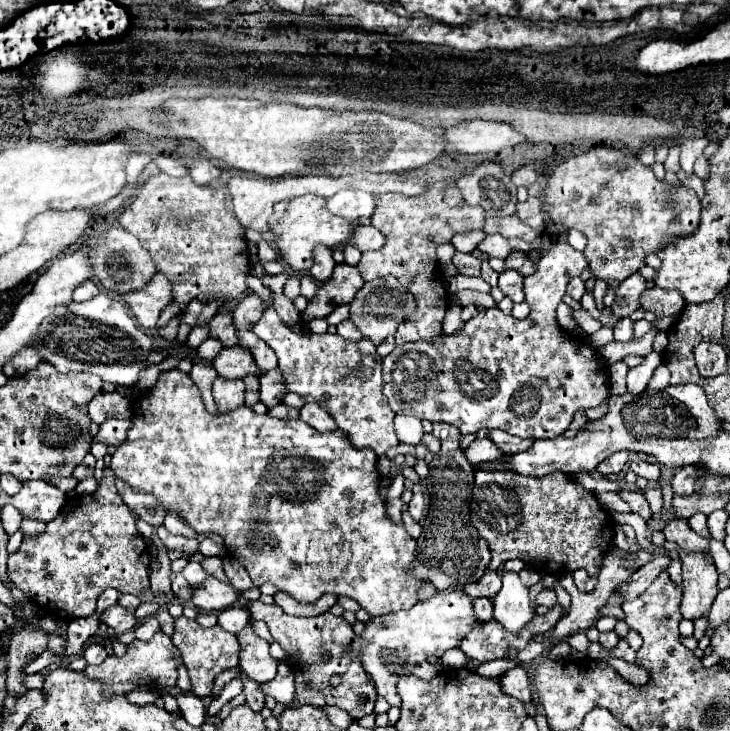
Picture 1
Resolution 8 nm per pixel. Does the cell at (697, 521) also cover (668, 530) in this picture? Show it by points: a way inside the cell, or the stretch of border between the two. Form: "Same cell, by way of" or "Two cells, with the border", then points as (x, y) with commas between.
Two cells, with the border (687, 519), (688, 524), (690, 525), (690, 528), (692, 528), (692, 530), (695, 530), (700, 536), (709, 539)

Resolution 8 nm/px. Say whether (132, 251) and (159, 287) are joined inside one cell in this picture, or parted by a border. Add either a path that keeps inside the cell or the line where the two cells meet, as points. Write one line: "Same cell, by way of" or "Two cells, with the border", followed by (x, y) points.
Two cells, with the border (121, 298), (123, 295), (143, 290), (144, 286), (146, 286), (146, 284), (149, 284), (152, 281), (152, 278), (158, 272)

